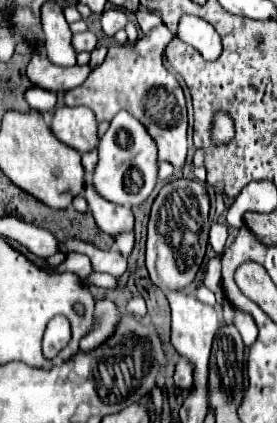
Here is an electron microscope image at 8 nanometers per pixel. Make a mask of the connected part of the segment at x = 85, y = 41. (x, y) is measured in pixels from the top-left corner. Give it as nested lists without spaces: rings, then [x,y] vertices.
[[[86,31],[86,33],[78,33],[78,35],[74,35],[74,39],[72,39],[72,45],[74,45],[74,49],[80,53],[80,51],[92,51],[94,47],[96,47],[96,43],[98,43],[98,37],[92,33],[92,31]]]

